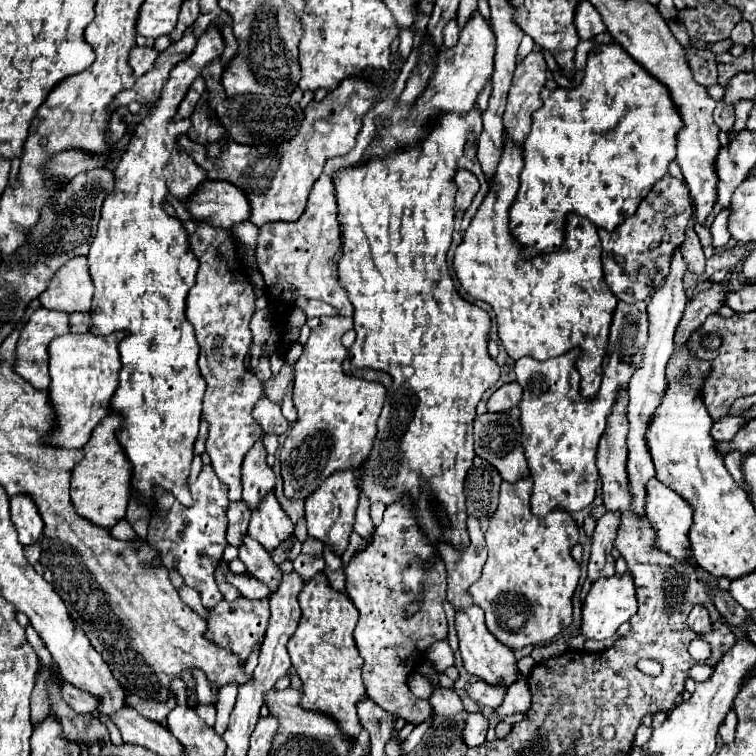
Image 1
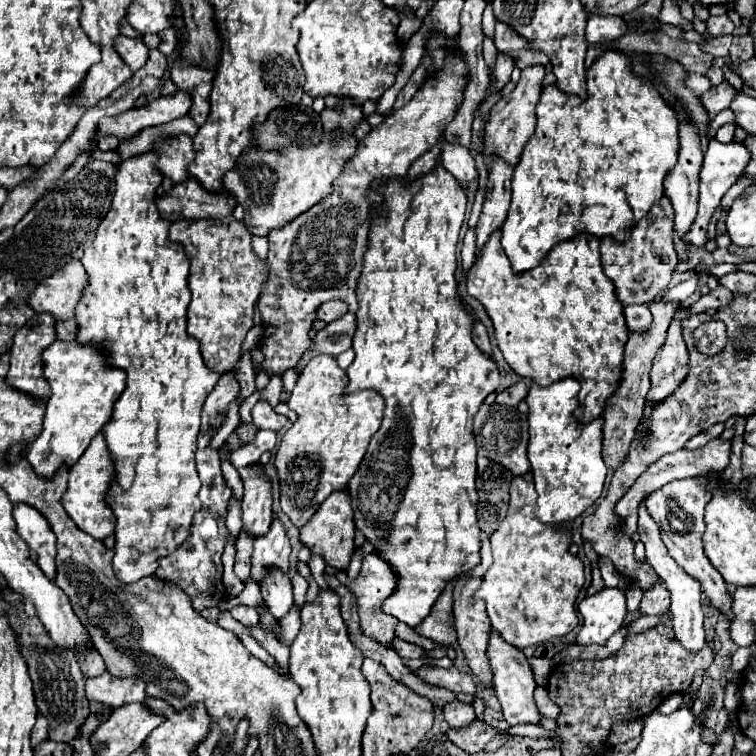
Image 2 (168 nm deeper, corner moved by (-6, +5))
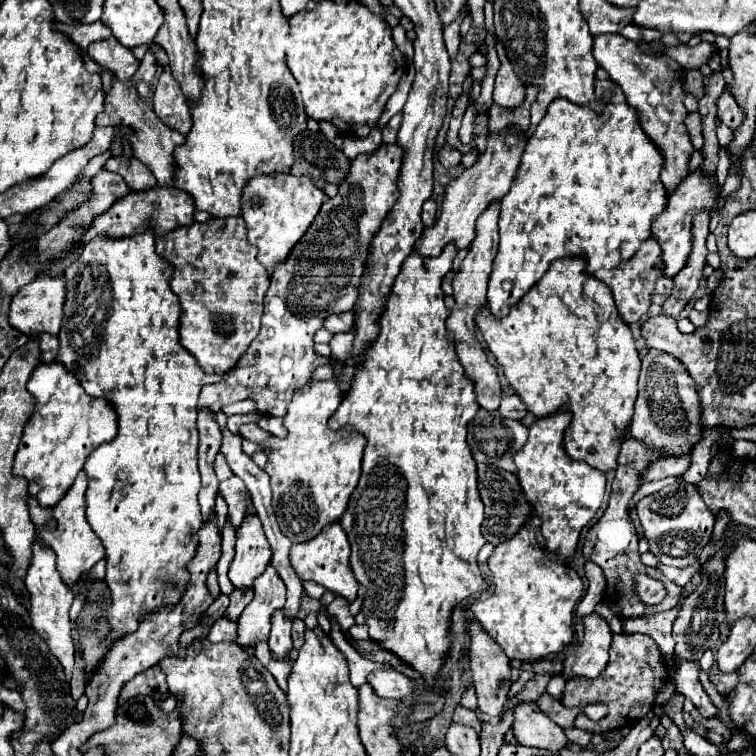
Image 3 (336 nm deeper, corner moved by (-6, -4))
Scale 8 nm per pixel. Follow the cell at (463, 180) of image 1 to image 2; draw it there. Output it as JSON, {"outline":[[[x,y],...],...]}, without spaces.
{"outline":[[[446,143],[442,149],[442,165],[448,173],[452,173],[460,183],[472,183],[478,179],[478,171],[474,159],[466,147]]]}

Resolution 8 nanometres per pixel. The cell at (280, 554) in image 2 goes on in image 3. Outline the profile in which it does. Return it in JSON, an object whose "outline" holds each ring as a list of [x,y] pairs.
{"outline":[[[268,566],[266,572],[254,580],[254,600],[244,608],[240,620],[238,620],[238,638],[236,644],[240,648],[254,648],[258,642],[268,640],[268,632],[270,632],[270,618],[276,610],[280,610],[286,602],[286,586],[282,586],[282,578],[278,576],[278,572]]]}

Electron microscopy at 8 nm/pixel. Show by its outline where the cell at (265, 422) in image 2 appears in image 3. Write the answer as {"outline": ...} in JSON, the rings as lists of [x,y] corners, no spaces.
{"outline":[[[244,424],[244,426],[240,426],[238,434],[240,434],[242,438],[246,438],[246,440],[252,440],[252,442],[262,442],[262,440],[270,438],[270,434],[264,432],[258,424]]]}

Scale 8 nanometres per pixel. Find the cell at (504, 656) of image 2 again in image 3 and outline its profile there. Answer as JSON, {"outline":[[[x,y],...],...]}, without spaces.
{"outline":[[[536,702],[516,706],[512,728],[514,728],[516,738],[524,746],[544,748],[544,750],[558,754],[570,744],[564,730],[558,724],[554,724],[546,714],[542,714]]]}

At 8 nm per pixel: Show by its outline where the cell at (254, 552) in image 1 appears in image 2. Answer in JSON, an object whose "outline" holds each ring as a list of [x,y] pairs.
{"outline":[[[266,569],[266,577],[262,577],[260,591],[262,599],[266,601],[276,619],[284,617],[292,607],[290,577],[288,573],[282,573],[282,569]]]}

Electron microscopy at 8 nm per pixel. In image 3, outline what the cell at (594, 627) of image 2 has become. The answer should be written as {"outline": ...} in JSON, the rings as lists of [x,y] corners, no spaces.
{"outline":[[[598,614],[584,618],[584,640],[576,650],[576,662],[570,668],[562,668],[562,676],[570,678],[598,678],[608,662],[608,648],[612,630]]]}

